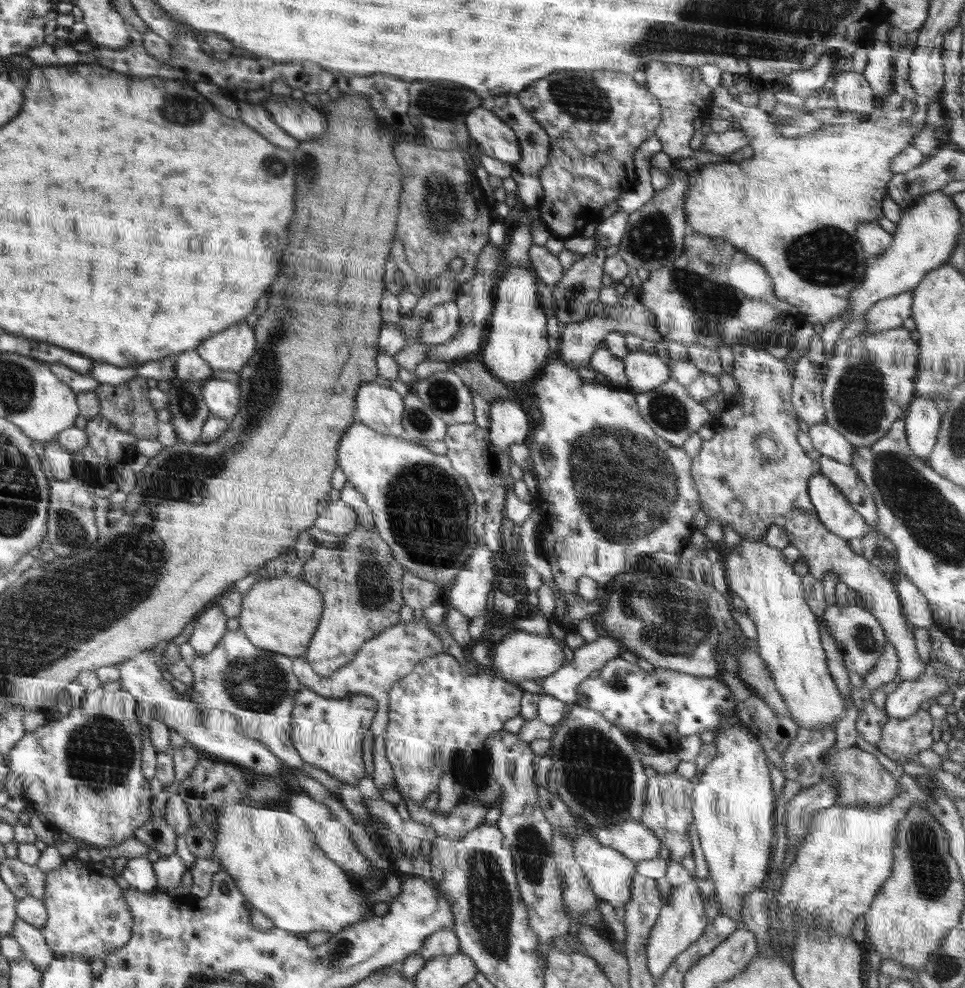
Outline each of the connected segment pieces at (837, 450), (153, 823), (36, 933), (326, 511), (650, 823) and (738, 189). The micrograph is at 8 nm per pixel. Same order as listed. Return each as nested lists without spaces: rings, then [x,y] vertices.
[[[827,422],[810,425],[808,436],[812,440],[813,448],[822,456],[829,456],[842,464],[851,464],[855,446]]]
[[[154,816],[149,820],[144,828],[139,828],[136,832],[136,839],[150,849],[158,850],[160,856],[170,856],[176,853],[176,840],[181,835],[178,834],[166,822],[165,818]]]
[[[17,917],[10,935],[18,941],[23,956],[28,958],[40,972],[48,969],[48,965],[55,959],[56,956],[46,944],[41,929],[28,924],[25,920]]]
[[[342,500],[322,502],[318,506],[318,517],[313,526],[332,536],[344,536],[354,532],[356,520],[358,517],[353,507],[346,505]]]
[[[676,772],[660,774],[649,778],[646,789],[646,804],[640,822],[654,833],[658,842],[670,850],[669,858],[672,861],[682,860],[692,854],[692,842],[688,836],[688,826],[693,823],[692,793],[694,783]]]
[[[726,87],[713,89],[711,99],[713,106],[727,108],[733,118],[739,120],[740,129],[746,133],[755,155],[750,159],[704,164],[700,172],[688,176],[683,205],[689,231],[723,238],[761,264],[772,280],[774,300],[795,306],[805,321],[825,325],[837,319],[847,311],[850,292],[860,286],[868,260],[856,239],[856,227],[864,221],[878,223],[878,218],[884,217],[882,201],[887,194],[887,182],[894,174],[890,170],[892,157],[913,142],[914,131],[908,119],[897,122],[892,129],[876,127],[874,118],[822,125],[806,136],[788,140],[780,136],[781,132],[773,126],[767,113],[744,106]]]

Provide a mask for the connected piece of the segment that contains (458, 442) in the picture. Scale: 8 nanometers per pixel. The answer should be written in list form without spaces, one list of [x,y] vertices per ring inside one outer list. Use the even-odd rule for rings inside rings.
[[[462,423],[448,425],[444,440],[447,446],[446,456],[451,460],[451,465],[456,472],[459,472],[465,479],[470,492],[472,492],[474,503],[476,503],[477,518],[474,526],[474,533],[477,537],[477,542],[480,546],[486,546],[492,552],[508,549],[502,543],[503,533],[501,526],[505,517],[505,502],[507,496],[506,478],[500,469],[498,454],[494,452],[489,440],[489,429],[480,428],[476,423]]]

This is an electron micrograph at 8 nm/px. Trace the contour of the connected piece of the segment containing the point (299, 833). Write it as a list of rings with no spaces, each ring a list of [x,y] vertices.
[[[248,796],[242,800],[234,803],[233,805],[226,805],[222,807],[217,812],[217,827],[216,831],[216,842],[213,848],[212,856],[214,859],[219,860],[221,864],[221,870],[227,872],[236,883],[236,888],[245,896],[245,900],[249,905],[249,908],[254,908],[257,911],[263,912],[268,918],[273,920],[274,926],[276,928],[307,935],[310,932],[316,932],[316,930],[323,930],[330,932],[330,934],[336,934],[338,931],[341,931],[343,928],[346,928],[349,924],[354,924],[357,922],[362,922],[366,920],[365,916],[367,912],[372,912],[374,904],[376,902],[392,902],[402,890],[402,879],[391,873],[387,876],[384,885],[374,891],[371,894],[365,894],[365,892],[360,892],[357,887],[352,885],[350,878],[346,873],[340,868],[339,864],[336,864],[333,860],[330,860],[325,855],[325,852],[316,844],[314,835],[310,832],[304,821],[301,818],[298,818],[296,815],[292,814],[289,811],[289,808],[286,805],[262,805],[261,807],[253,807],[248,800]]]

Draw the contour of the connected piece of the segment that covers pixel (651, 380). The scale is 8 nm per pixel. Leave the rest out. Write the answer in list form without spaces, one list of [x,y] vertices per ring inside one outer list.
[[[645,350],[628,353],[623,359],[625,375],[628,377],[628,389],[644,392],[658,388],[670,378],[669,366],[656,354]]]

